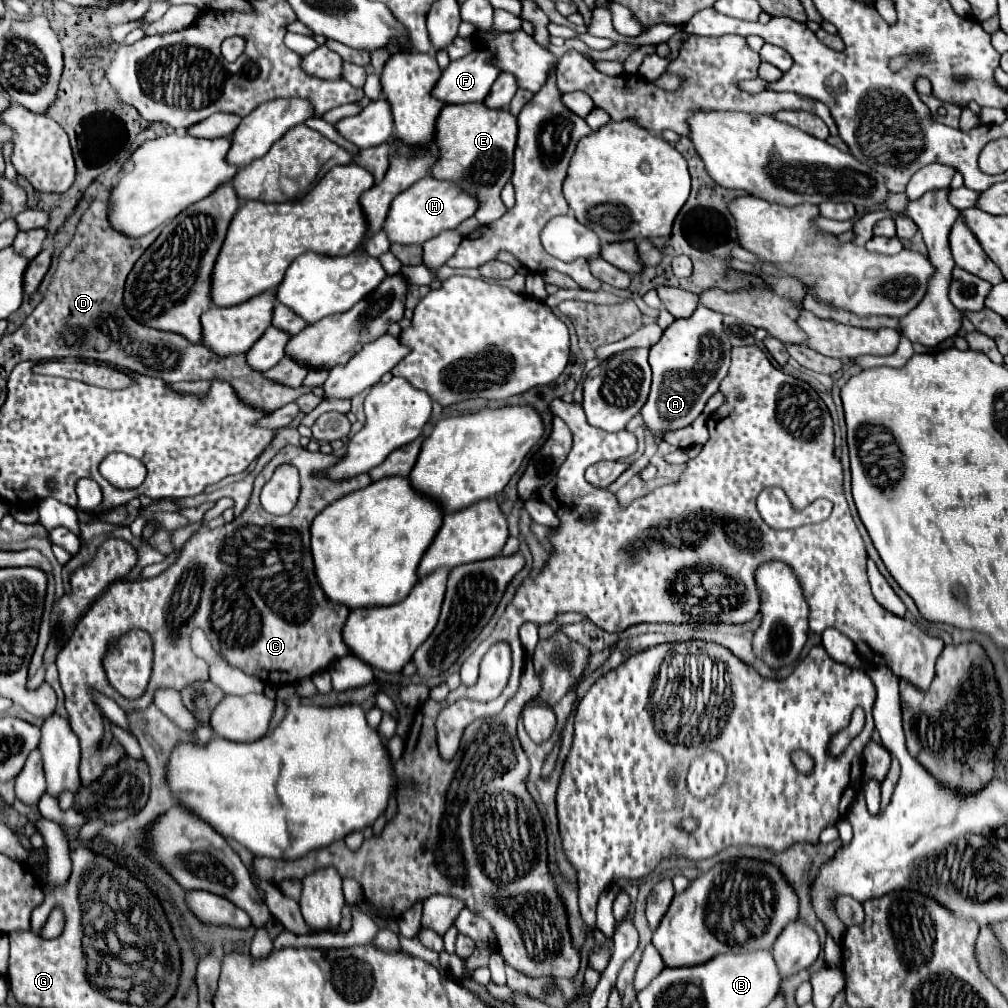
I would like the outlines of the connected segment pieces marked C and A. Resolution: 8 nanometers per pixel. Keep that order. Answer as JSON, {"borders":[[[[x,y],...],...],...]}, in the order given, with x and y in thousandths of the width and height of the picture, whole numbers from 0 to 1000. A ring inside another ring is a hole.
{"borders":[[[[291,441],[281,443],[255,471],[247,501],[243,503],[243,507],[237,513],[233,513],[229,519],[223,519],[221,523],[213,523],[213,525],[209,525],[205,519],[201,519],[199,525],[193,531],[189,531],[188,537],[182,541],[174,559],[168,561],[160,570],[156,570],[152,574],[132,576],[132,578],[116,576],[90,600],[90,604],[80,614],[80,618],[74,622],[68,638],[57,650],[57,664],[59,664],[61,682],[64,686],[64,701],[68,705],[68,717],[80,735],[80,763],[78,765],[80,765],[80,775],[84,779],[98,773],[104,761],[114,759],[116,753],[120,753],[120,745],[122,745],[122,741],[114,733],[110,735],[110,739],[106,743],[102,743],[102,745],[94,743],[94,739],[98,737],[98,733],[102,729],[102,715],[100,715],[98,701],[92,699],[88,682],[94,682],[100,688],[104,688],[106,691],[110,691],[116,699],[120,699],[122,705],[138,705],[138,703],[144,703],[152,695],[152,688],[156,682],[174,682],[178,686],[180,682],[188,680],[188,676],[205,674],[205,658],[201,654],[193,652],[189,646],[184,646],[184,642],[188,644],[186,636],[188,636],[188,628],[191,622],[201,622],[203,626],[207,626],[211,640],[221,646],[223,654],[229,660],[233,660],[233,662],[241,664],[243,668],[253,670],[273,682],[287,680],[287,678],[299,676],[303,672],[309,672],[313,666],[322,664],[330,654],[346,650],[344,642],[338,636],[338,624],[346,610],[346,604],[342,600],[330,600],[320,590],[320,586],[311,570],[311,555],[309,555],[309,545],[307,545],[307,523],[309,523],[311,513],[314,509],[318,509],[330,497],[338,495],[340,491],[360,485],[368,479],[364,469],[356,471],[352,475],[340,477],[340,479],[330,479],[324,475],[311,473],[311,467],[330,461],[330,459],[334,459],[334,455],[336,455],[334,451],[320,451],[316,447],[309,449],[301,443],[291,443]],[[279,459],[293,461],[299,471],[299,491],[297,491],[291,507],[283,513],[265,509],[257,499],[259,483],[267,477],[271,463],[275,463]],[[215,590],[219,590],[219,594],[223,592],[223,602],[221,600],[215,602],[215,598],[213,598]],[[132,624],[146,626],[152,632],[152,668],[148,674],[148,684],[144,684],[144,688],[138,693],[128,695],[128,693],[120,691],[120,688],[116,688],[104,674],[102,652],[114,634],[122,632],[124,628],[128,628]]],[[[693,303],[686,314],[682,316],[670,316],[666,324],[660,326],[658,334],[654,336],[654,340],[650,340],[644,348],[644,362],[648,366],[648,380],[646,380],[646,390],[642,400],[636,406],[638,418],[642,420],[642,424],[654,434],[658,436],[660,430],[670,428],[670,426],[678,426],[682,422],[686,422],[697,408],[699,400],[708,392],[712,386],[715,378],[721,372],[723,365],[723,358],[725,358],[725,342],[723,336],[717,328],[717,313]],[[699,350],[703,352],[715,352],[717,359],[710,369],[704,374],[699,381]]]]}

